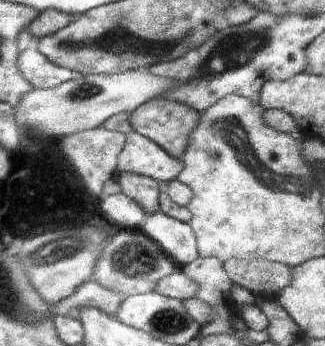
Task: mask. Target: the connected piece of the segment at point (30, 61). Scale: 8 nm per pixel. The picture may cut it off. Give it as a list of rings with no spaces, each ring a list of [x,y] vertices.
[[[33,37],[31,43],[24,50],[19,50],[18,70],[33,88],[56,88],[68,80],[76,79],[75,71],[52,64],[46,56],[38,52],[38,39]]]

